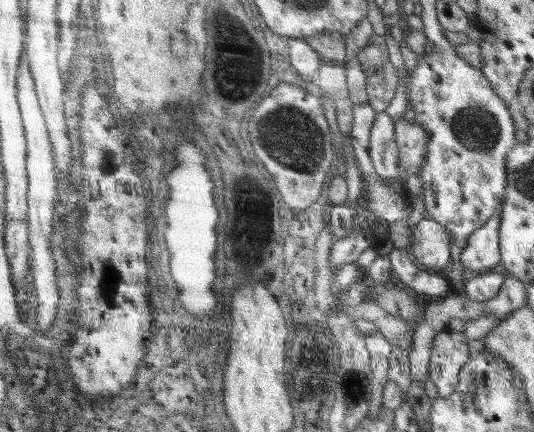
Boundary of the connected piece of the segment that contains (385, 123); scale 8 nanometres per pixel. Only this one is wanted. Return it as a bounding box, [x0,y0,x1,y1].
[369,112,399,180]

